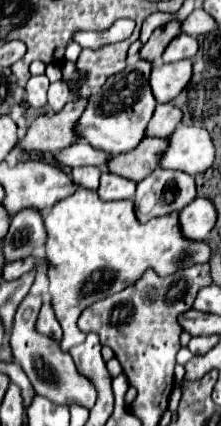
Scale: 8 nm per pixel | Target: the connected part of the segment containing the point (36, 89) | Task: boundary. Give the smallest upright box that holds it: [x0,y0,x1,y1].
[27,76,49,108]

